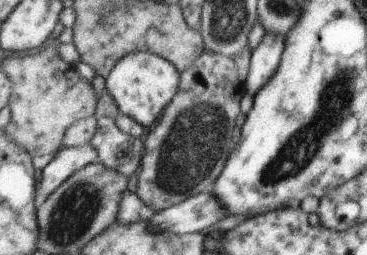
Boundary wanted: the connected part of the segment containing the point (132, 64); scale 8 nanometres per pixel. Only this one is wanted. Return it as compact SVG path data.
M138 51L121 60L106 82L107 89L114 96L119 111L133 118L149 131L155 122L162 118L166 108L174 102L179 91L182 90L182 72L166 57L149 51Z

